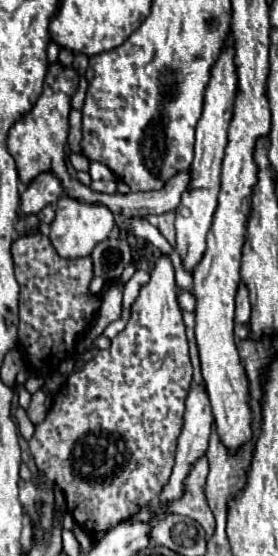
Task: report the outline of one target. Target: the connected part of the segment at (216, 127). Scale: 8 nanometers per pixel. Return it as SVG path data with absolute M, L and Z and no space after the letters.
M231 39L227 41L225 51L217 59L211 81L205 91L205 105L203 105L203 115L197 123L197 141L195 141L195 159L189 167L189 187L181 197L181 203L175 211L175 231L177 231L177 247L175 251L181 257L181 263L187 271L193 271L197 263L201 261L205 253L205 235L211 229L213 213L217 207L217 195L219 195L219 175L221 175L221 161L225 155L225 145L227 145L227 127L233 117L233 101L237 93L237 75L235 75L235 49L231 45Z

